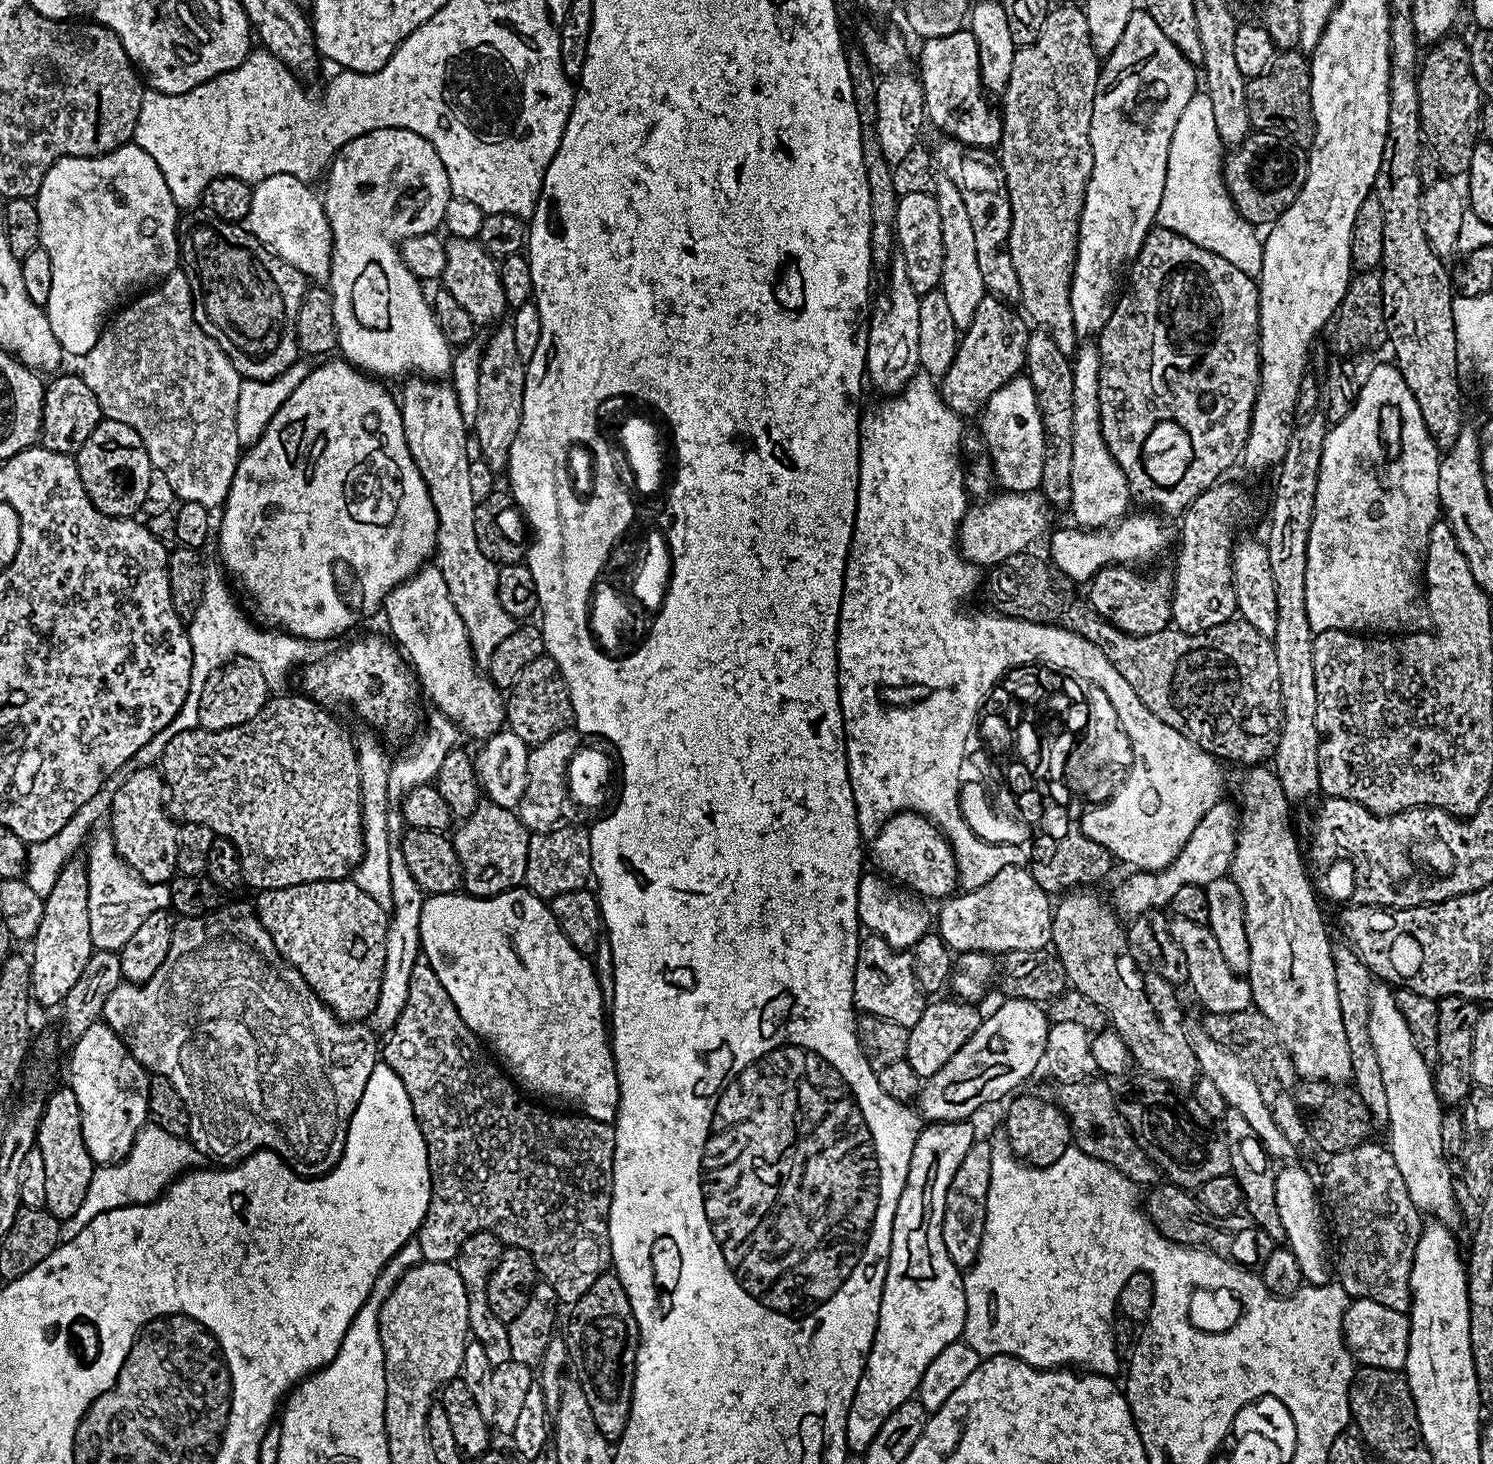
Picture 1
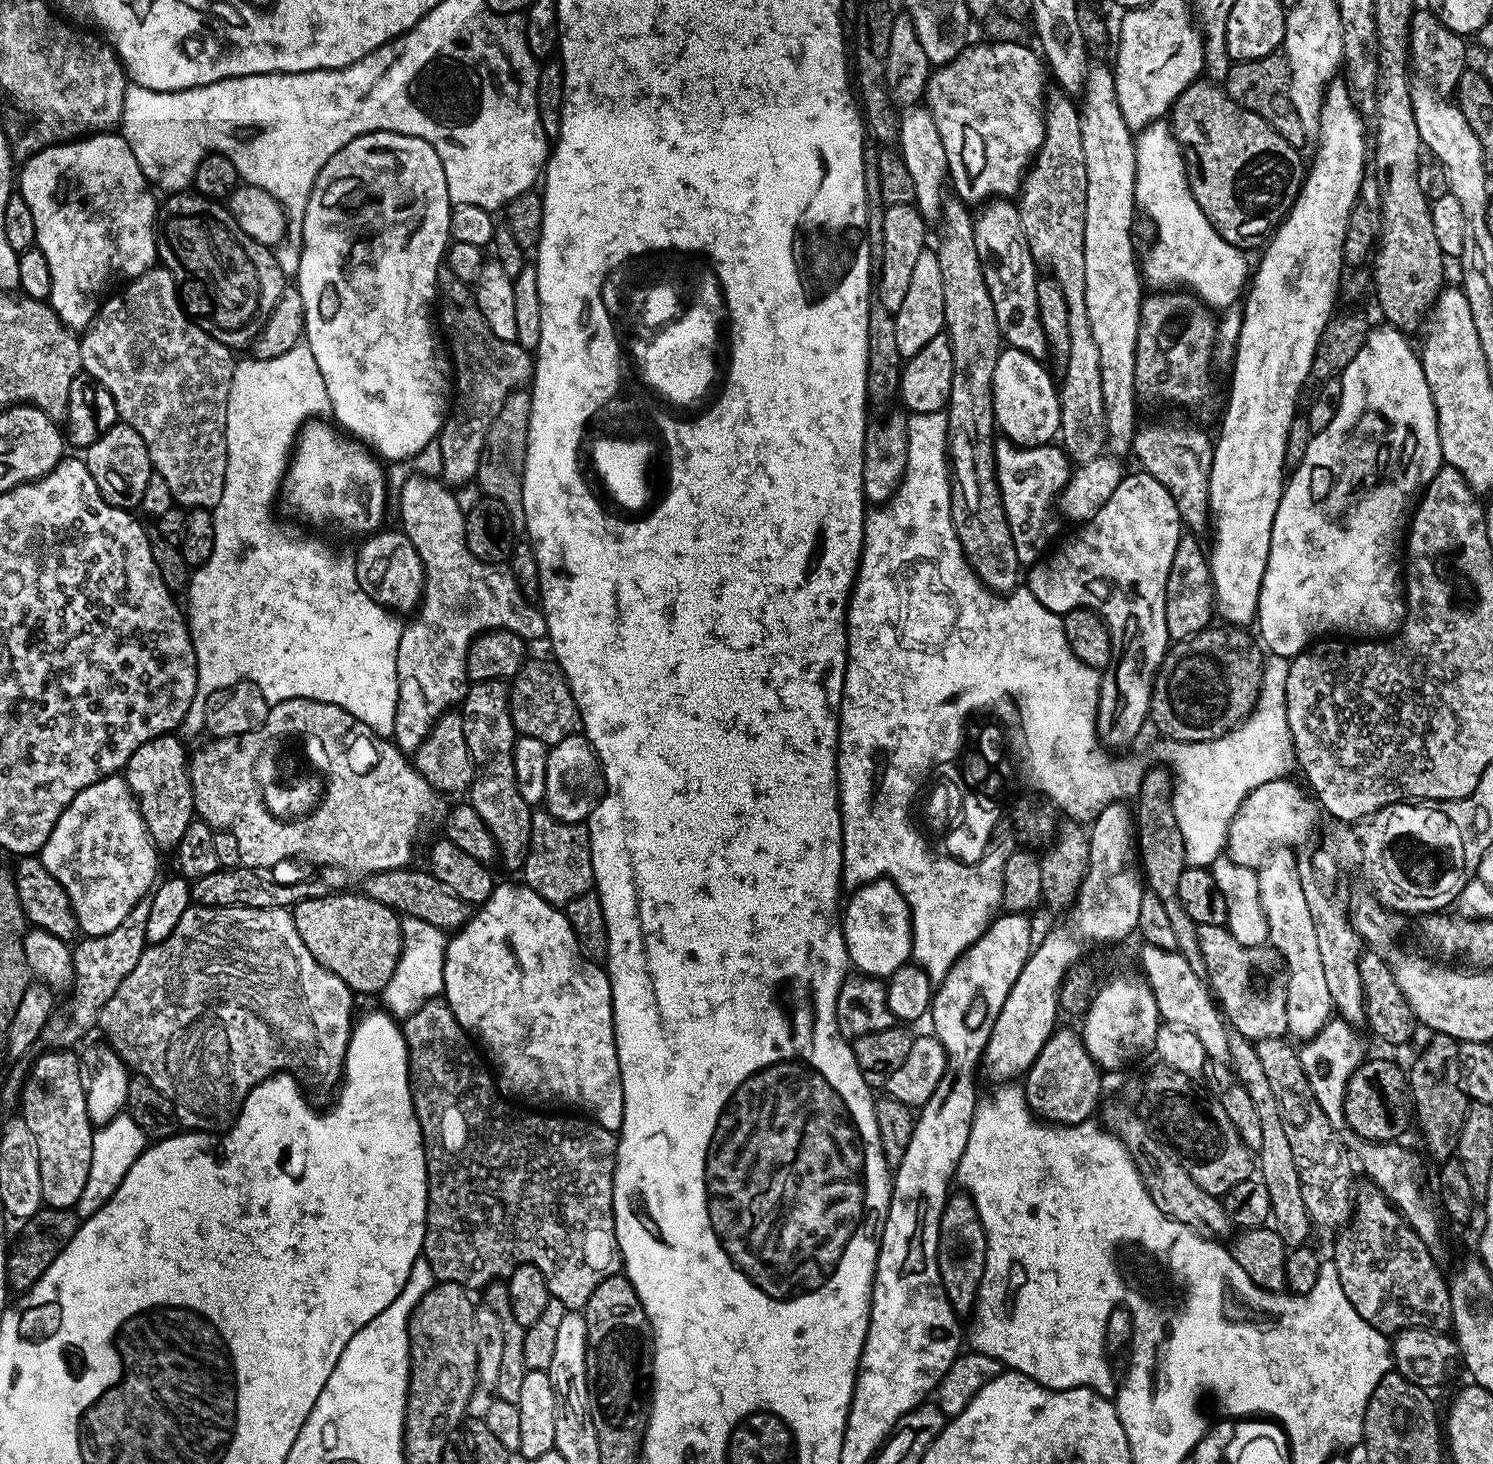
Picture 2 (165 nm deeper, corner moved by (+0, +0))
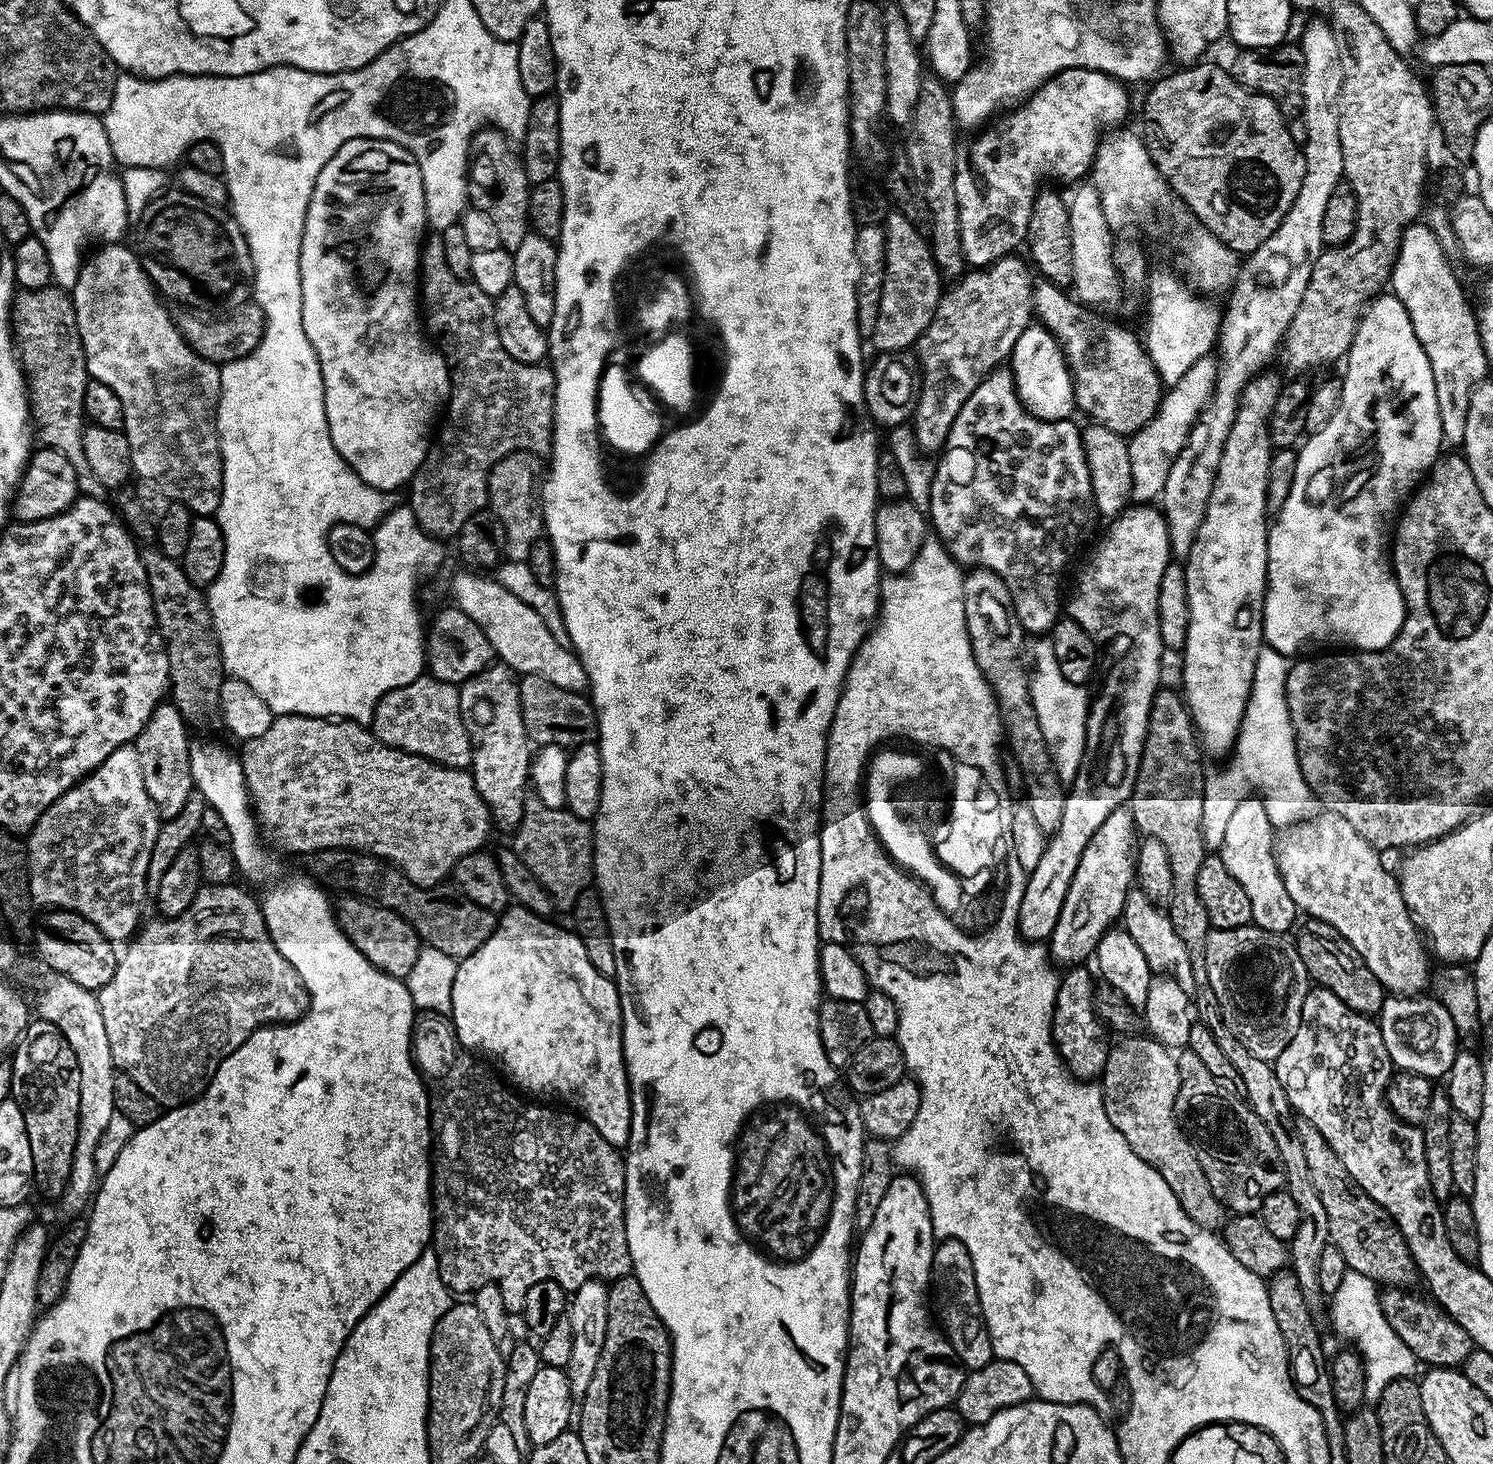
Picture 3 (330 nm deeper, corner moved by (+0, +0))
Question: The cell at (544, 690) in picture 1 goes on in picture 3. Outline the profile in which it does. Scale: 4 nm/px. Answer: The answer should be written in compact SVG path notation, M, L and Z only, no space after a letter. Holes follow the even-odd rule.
M520 676L520 705L533 745L557 744L571 750L597 739L596 709L587 695L562 690L562 686L554 686L554 682L546 682L541 676Z

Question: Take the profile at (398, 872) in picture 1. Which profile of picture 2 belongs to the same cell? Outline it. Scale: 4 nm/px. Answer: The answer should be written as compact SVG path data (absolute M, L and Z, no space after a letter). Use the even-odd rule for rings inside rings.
M414 474L400 488L399 527L409 536L410 542L424 563L422 591L419 607L412 621L400 629L398 642L398 706L392 736L394 743L405 754L415 753L416 747L430 734L433 724L445 712L455 709L463 701L470 687L467 672L467 652L478 636L492 629L504 629L520 635L525 642L543 641L548 635L548 623L543 611L528 601L520 589L511 567L483 564L466 546L464 537L465 509L460 509L451 487L443 479L428 474Z

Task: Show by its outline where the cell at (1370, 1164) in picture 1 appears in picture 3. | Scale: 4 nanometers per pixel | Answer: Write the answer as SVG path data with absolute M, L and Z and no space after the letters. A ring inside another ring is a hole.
M1388 1288L1380 1292L1380 1305L1386 1314L1386 1322L1394 1326L1394 1334L1410 1346L1417 1361L1424 1366L1460 1366L1474 1350L1470 1334L1458 1326L1454 1318L1450 1318L1435 1300L1415 1296L1415 1291L1403 1288Z

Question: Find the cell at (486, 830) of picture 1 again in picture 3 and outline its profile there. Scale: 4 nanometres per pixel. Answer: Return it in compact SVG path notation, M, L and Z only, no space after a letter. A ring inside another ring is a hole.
M493 662L459 685L464 725L472 743L472 781L488 803L495 831L515 833L526 807L524 788L529 787L528 766L534 755L520 705L520 676L509 664Z

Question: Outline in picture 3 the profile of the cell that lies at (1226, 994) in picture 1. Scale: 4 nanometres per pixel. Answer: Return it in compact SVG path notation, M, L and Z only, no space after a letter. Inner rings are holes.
M1255 926L1234 930L1212 928L1206 938L1206 974L1207 991L1212 992L1216 999L1213 1000L1215 1007L1220 1009L1230 1034L1234 1034L1234 1038L1238 1038L1238 1042L1242 1042L1242 1046L1246 1046L1246 1050L1254 1054L1254 1058L1275 1062L1282 1050L1290 1046L1298 1030L1302 1018L1302 1002L1306 1002L1310 987L1308 971L1295 943L1287 935Z

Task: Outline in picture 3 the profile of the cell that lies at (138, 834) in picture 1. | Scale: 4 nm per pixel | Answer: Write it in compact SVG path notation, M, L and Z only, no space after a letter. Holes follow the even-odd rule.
M161 702L134 741L134 747L138 750L138 766L142 766L142 782L146 782L146 794L150 794L150 802L155 806L161 821L174 818L174 814L186 806L186 798L190 798L194 790L190 774L188 733L190 728L176 705Z

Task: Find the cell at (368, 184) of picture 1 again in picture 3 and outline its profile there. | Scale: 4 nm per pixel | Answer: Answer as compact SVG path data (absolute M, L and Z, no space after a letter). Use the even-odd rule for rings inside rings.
M358 138L346 142L322 166L322 174L314 182L314 190L310 194L310 202L306 210L306 222L302 234L302 250L300 251L300 281L302 282L302 326L306 330L306 338L314 346L314 354L322 370L324 383L324 405L326 406L326 422L330 430L330 438L342 454L345 462L351 466L370 486L383 492L395 493L409 483L423 464L430 447L430 437L437 423L436 415L445 411L448 394L452 391L452 379L448 373L448 364L439 350L431 343L424 341L425 329L422 327L422 308L418 303L418 273L420 270L420 253L422 241L426 236L426 194L422 174L418 170L415 160L408 155L408 151L389 140L367 140Z

